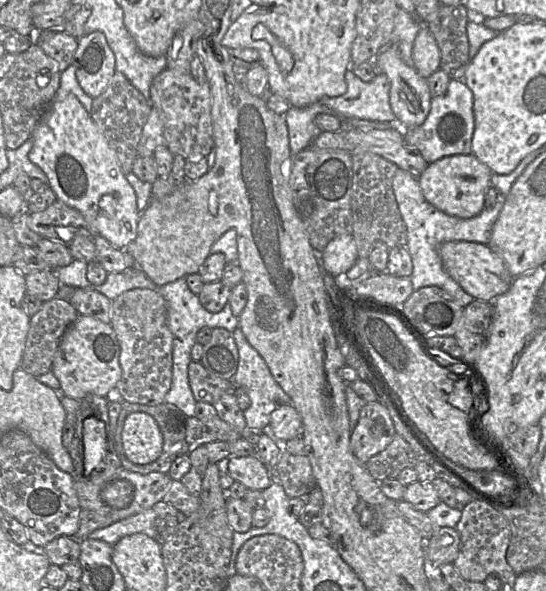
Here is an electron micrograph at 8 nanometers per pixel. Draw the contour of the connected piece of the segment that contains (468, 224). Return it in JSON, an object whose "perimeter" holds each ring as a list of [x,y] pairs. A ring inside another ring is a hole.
{"perimeter":[[[400,168],[397,169],[393,178],[392,189],[401,217],[406,225],[407,242],[405,247],[409,251],[413,263],[410,280],[414,290],[437,286],[447,291],[462,307],[466,307],[475,299],[466,293],[445,270],[439,254],[440,246],[448,241],[467,241],[488,245],[493,225],[502,210],[503,202],[497,201],[493,206],[484,208],[477,216],[469,219],[454,217],[427,202],[418,178]]]}

